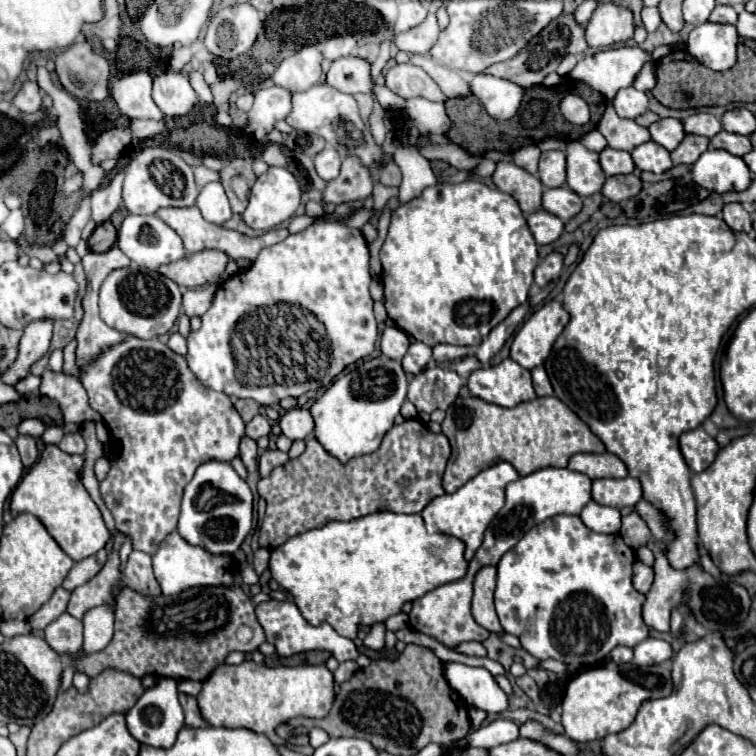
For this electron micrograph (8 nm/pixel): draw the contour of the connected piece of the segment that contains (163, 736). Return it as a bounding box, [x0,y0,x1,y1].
[126,678,184,748]

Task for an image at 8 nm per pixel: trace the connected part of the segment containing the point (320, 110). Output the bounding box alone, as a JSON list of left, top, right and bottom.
[286,84,382,168]

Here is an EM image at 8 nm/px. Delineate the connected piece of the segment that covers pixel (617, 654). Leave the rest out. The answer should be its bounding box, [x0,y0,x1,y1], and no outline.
[610,646,632,664]

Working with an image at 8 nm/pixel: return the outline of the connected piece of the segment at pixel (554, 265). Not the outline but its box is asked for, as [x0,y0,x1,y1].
[534,252,564,288]

